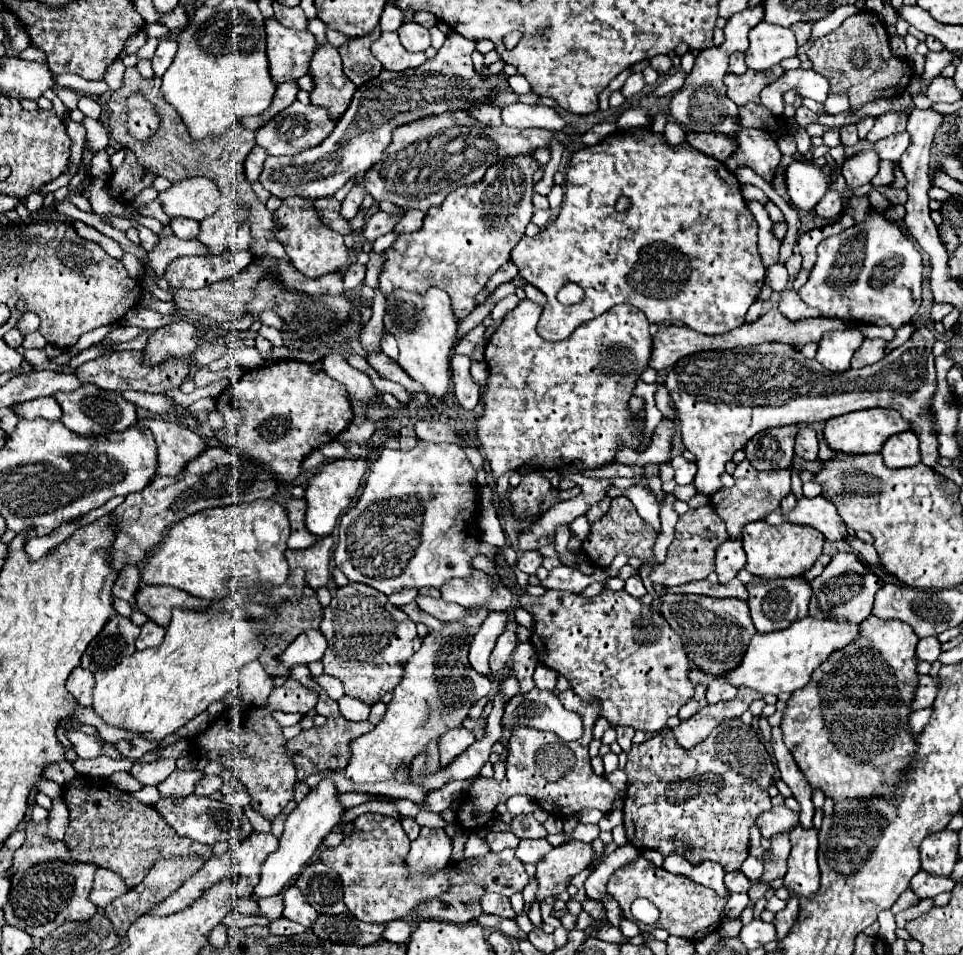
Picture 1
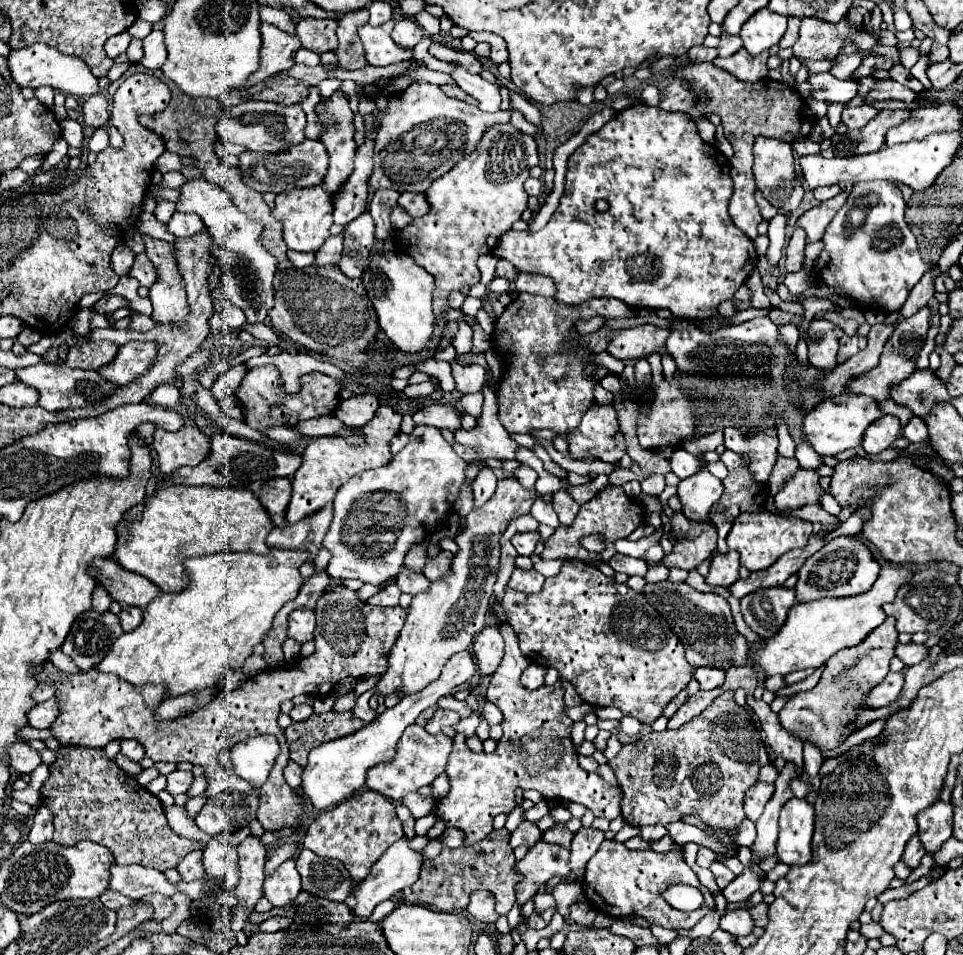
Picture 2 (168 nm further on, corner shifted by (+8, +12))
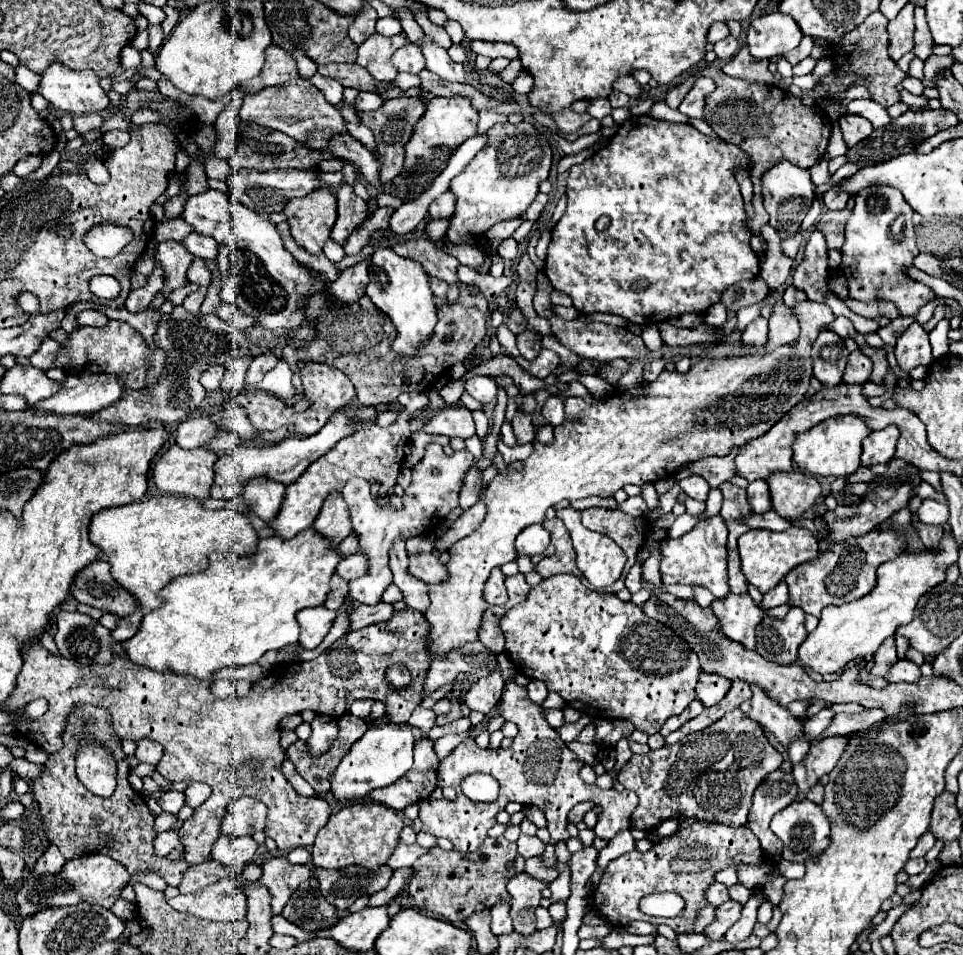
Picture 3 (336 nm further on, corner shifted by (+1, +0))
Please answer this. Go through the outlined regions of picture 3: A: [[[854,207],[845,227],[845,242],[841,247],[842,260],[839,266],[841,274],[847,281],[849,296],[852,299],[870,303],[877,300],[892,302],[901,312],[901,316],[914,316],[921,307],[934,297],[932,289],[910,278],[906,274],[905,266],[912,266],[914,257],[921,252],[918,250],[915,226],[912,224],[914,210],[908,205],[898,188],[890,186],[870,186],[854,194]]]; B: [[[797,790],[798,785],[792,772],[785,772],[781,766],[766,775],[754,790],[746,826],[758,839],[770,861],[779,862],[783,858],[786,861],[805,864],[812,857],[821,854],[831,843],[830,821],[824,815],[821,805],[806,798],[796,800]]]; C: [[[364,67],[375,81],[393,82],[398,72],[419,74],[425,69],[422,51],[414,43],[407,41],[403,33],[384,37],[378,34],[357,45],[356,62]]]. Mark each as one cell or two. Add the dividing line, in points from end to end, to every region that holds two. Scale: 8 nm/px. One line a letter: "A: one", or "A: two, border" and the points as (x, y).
A: one
B: two, border (795, 800), (778, 810), (769, 820), (770, 829), (782, 843), (782, 857)
C: two, border (407, 42), (391, 55), (393, 66), (398, 71)

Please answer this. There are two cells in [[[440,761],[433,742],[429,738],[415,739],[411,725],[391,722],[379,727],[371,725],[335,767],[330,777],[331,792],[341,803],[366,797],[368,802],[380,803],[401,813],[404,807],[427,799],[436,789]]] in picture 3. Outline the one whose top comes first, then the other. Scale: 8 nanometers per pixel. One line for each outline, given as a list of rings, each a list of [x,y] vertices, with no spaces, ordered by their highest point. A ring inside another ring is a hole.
[[[388,722],[379,727],[369,726],[366,733],[352,745],[342,762],[335,767],[334,774],[330,777],[334,798],[347,804],[352,799],[366,797],[373,789],[388,787],[398,781],[412,768],[416,742],[411,725]]]
[[[429,738],[417,740],[412,768],[388,787],[373,789],[371,794],[366,795],[367,801],[380,803],[399,813],[408,805],[418,804],[438,786],[440,761]]]

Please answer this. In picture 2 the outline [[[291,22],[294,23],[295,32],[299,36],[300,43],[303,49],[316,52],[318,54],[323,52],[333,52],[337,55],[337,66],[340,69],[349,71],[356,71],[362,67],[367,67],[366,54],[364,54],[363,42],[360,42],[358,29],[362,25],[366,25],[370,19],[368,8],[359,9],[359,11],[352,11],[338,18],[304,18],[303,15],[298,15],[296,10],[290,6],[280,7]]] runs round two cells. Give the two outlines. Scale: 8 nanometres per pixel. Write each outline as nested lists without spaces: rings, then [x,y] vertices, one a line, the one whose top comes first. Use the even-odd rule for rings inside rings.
[[[290,6],[280,7],[291,22],[294,23],[295,32],[299,36],[303,49],[316,52],[333,52],[337,49],[338,40],[336,37],[336,29],[340,18],[304,18],[298,15],[296,10]]]
[[[368,8],[352,11],[339,16],[340,21],[336,29],[338,40],[337,49],[334,50],[337,55],[337,66],[340,69],[356,71],[362,67],[367,67],[366,54],[364,54],[363,42],[360,42],[358,29],[366,25],[370,19]]]

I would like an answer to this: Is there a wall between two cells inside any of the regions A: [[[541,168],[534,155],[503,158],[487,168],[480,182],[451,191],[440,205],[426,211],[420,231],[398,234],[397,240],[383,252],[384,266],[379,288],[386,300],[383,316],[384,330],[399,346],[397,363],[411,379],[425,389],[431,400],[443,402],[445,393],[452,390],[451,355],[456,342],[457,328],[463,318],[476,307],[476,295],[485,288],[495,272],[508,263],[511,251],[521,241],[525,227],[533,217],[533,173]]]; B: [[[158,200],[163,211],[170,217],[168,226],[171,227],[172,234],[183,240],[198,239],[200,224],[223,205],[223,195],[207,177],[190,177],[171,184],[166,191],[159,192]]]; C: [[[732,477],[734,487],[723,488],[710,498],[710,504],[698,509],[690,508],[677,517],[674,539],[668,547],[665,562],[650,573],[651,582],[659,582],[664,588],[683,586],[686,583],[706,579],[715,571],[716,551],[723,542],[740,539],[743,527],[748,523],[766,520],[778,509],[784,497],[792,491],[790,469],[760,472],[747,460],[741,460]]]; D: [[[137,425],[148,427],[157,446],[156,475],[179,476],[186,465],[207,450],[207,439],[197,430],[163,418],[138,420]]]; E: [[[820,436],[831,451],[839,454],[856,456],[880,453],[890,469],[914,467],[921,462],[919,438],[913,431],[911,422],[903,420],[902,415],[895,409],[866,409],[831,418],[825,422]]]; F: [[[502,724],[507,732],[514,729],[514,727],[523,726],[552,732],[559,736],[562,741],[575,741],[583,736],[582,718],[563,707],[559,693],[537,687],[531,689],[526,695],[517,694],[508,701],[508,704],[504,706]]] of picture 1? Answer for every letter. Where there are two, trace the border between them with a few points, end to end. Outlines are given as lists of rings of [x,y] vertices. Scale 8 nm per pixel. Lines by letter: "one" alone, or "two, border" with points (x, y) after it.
A: two, border (384, 294), (393, 289), (423, 291), (436, 286), (448, 295), (453, 316), (458, 322)
B: two, border (170, 218), (187, 217), (194, 219), (199, 224)
C: two, border (710, 503), (710, 506), (722, 521), (729, 537)
D: one
E: two, border (912, 431), (906, 430), (893, 433), (882, 444), (880, 452)
F: one

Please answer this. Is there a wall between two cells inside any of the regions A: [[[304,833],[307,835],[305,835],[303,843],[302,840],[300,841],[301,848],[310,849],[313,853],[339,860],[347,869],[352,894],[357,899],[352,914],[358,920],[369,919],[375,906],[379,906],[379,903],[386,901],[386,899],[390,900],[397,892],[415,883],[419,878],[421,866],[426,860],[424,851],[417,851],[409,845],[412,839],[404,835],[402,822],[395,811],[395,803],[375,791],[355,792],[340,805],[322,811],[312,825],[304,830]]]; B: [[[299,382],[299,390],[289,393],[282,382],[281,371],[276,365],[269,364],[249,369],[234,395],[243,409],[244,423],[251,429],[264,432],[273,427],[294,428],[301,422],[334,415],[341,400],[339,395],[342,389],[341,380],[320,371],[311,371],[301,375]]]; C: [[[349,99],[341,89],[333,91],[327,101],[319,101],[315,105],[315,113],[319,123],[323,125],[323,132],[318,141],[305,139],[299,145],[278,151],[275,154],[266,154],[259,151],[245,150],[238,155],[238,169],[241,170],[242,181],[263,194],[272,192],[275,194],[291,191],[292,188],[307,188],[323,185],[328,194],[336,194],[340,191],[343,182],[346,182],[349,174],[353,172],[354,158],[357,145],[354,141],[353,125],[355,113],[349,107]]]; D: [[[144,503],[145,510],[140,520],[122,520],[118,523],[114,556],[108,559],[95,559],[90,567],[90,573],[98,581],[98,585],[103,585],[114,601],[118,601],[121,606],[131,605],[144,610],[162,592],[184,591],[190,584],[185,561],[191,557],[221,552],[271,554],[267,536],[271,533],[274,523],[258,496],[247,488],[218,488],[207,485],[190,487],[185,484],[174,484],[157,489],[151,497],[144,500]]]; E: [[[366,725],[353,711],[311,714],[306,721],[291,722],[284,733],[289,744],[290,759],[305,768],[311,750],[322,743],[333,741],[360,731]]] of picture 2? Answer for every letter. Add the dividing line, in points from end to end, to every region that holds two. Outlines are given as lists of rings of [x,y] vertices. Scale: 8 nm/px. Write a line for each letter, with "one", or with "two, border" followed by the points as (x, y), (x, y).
A: two, border (403, 836), (396, 840), (376, 860), (366, 876), (352, 890)
B: one
C: two, border (318, 141), (326, 149), (329, 156), (327, 170), (321, 181), (323, 184)
D: two, border (112, 557), (128, 570), (146, 576), (159, 587), (161, 592)
E: one

